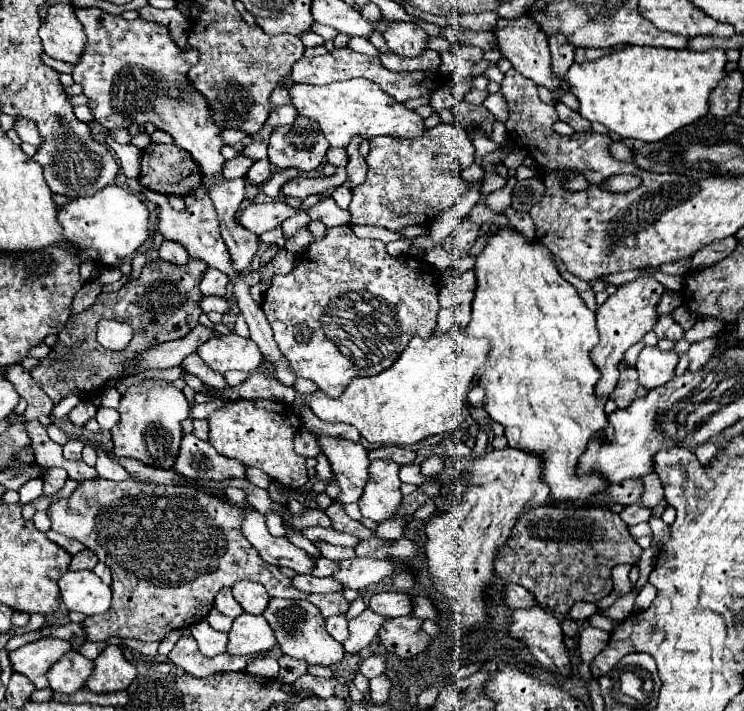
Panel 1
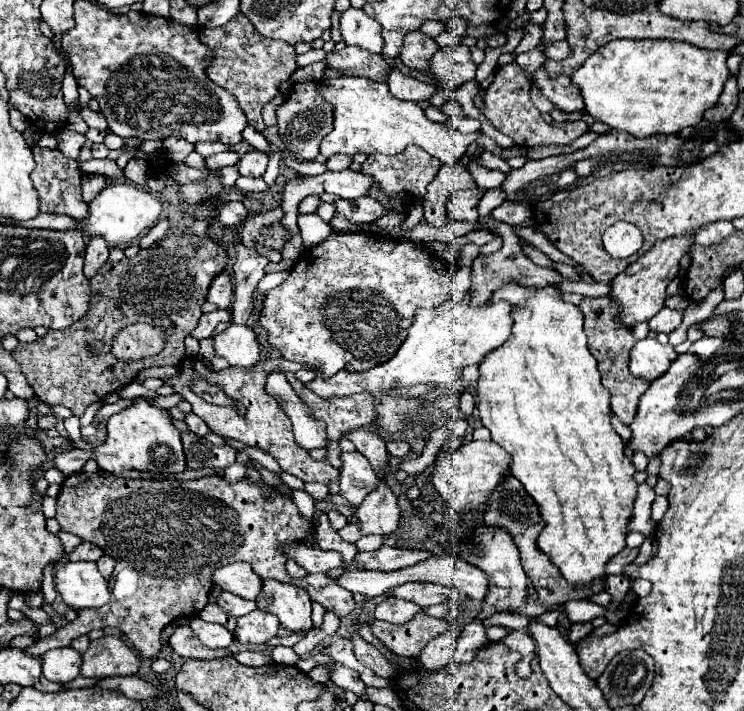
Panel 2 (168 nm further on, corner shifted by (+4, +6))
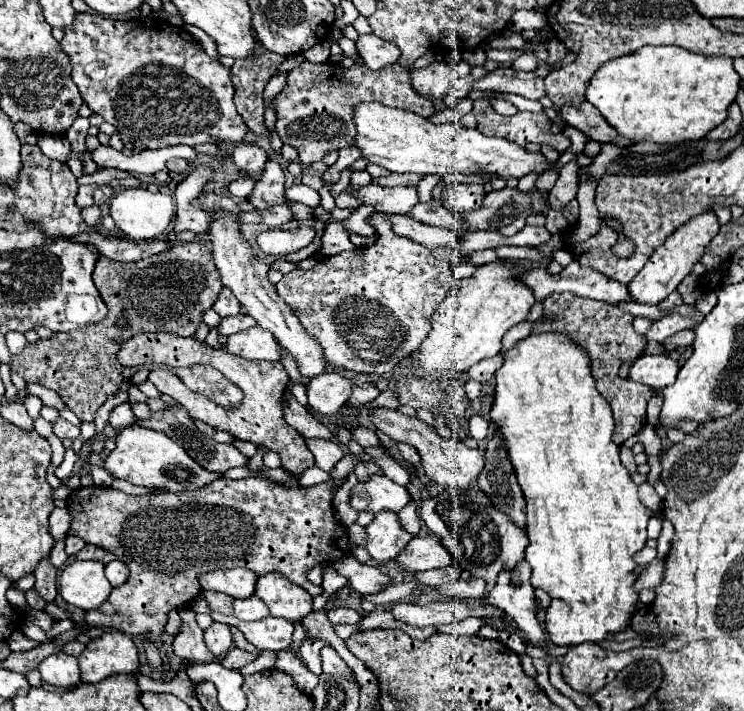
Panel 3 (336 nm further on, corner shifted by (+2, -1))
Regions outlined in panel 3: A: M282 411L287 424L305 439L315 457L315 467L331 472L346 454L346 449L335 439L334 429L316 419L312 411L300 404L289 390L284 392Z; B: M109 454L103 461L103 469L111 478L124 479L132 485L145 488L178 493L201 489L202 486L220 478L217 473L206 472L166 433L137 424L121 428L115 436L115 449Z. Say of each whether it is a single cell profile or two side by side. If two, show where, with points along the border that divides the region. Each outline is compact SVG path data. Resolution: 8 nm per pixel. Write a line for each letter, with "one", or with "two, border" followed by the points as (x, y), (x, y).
A: two, border (334, 439), (310, 438), (305, 440)
B: one

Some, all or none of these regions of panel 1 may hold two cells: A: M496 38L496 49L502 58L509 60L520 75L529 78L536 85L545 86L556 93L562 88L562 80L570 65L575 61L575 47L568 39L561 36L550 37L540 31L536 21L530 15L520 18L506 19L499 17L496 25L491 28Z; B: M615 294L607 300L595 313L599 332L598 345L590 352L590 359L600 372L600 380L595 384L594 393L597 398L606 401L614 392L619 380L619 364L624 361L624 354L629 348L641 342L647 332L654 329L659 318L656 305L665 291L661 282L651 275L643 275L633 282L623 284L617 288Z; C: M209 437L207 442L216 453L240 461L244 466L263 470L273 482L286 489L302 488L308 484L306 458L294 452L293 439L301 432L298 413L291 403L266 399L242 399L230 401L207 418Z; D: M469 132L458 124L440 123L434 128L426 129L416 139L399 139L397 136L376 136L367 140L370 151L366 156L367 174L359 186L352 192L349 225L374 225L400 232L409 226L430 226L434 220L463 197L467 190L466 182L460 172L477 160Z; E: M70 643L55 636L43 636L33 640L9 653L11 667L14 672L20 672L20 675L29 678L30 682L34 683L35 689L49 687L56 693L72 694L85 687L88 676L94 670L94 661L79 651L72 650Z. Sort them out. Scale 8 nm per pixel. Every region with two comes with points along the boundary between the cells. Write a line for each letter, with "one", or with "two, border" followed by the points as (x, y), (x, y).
A: two, border (549, 39), (547, 43), (550, 53), (550, 70), (560, 79)
B: one
C: one
D: one
E: two, border (71, 650), (67, 651), (46, 672), (49, 686)

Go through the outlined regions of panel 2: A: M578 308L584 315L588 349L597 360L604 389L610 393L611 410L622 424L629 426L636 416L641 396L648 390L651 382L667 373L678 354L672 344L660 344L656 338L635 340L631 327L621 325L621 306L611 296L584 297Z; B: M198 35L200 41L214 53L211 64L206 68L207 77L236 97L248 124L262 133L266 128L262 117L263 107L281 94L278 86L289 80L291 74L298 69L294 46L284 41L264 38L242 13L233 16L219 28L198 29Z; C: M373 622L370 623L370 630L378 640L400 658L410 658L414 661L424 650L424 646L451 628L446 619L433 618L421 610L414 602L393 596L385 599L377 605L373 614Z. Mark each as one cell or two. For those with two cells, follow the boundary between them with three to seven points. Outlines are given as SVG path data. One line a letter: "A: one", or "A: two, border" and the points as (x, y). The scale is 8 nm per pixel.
A: two, border (636, 340), (629, 350), (628, 369), (634, 375), (649, 383)
B: one
C: two, border (421, 611), (403, 623), (374, 619)

